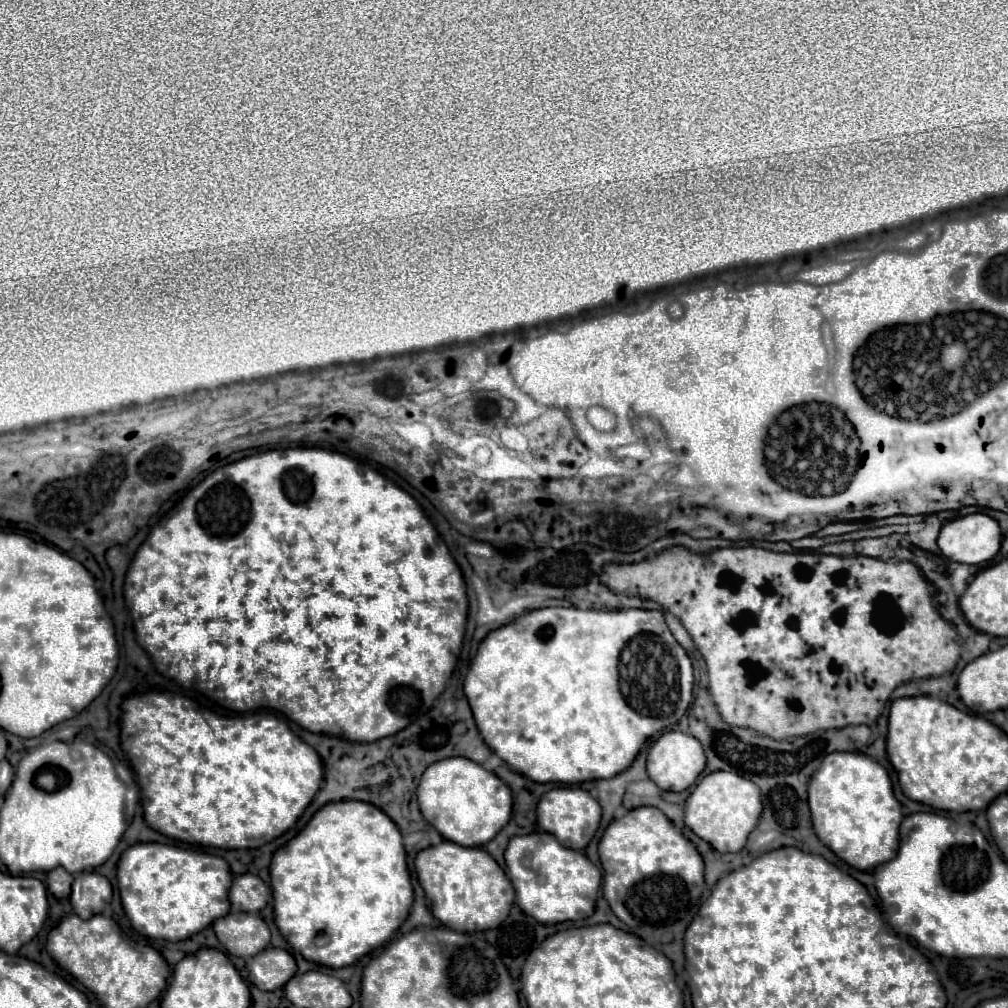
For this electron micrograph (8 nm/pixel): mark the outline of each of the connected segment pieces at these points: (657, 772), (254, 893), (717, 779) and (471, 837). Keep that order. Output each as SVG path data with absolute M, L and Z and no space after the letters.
M665 732L657 738L647 754L647 774L661 788L669 792L683 792L695 784L697 776L705 768L705 754L701 742L691 734L683 732Z
M245 872L233 878L229 888L231 912L259 912L265 908L269 900L269 888L263 884L261 878Z
M711 772L691 792L685 804L685 824L719 852L739 852L761 816L759 788L735 772Z
M445 758L431 764L417 786L419 808L425 820L445 838L463 846L487 844L511 818L511 790L493 772L469 758Z

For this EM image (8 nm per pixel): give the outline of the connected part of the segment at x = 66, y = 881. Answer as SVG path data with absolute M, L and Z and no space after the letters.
M55 868L47 874L47 888L57 898L69 898L73 876L65 868Z

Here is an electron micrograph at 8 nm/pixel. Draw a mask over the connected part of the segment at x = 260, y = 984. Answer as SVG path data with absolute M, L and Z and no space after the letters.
M265 948L245 964L245 978L259 990L277 990L295 974L293 956L283 948Z

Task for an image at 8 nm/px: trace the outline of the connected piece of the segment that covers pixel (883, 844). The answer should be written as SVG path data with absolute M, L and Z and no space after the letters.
M861 752L827 754L809 782L809 808L817 838L849 866L871 872L877 864L895 858L901 804L893 796L887 770L869 756Z

